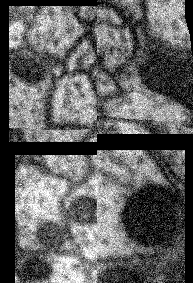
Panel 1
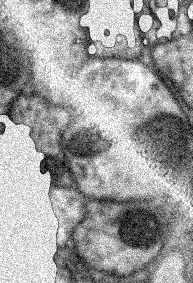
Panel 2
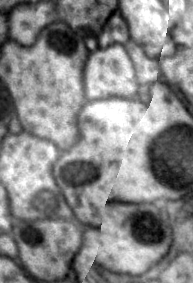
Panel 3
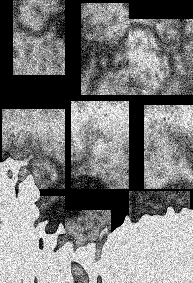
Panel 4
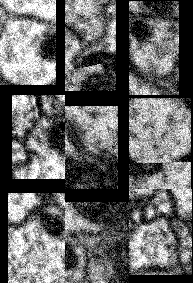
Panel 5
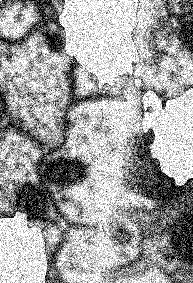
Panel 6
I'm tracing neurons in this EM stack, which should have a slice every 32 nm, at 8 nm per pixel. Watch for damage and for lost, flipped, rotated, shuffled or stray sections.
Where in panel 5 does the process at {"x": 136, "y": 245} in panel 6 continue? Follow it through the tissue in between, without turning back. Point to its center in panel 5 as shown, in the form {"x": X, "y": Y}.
{"x": 31, "y": 55}

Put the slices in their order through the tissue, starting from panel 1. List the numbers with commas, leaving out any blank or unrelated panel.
1, 2, 3, 4, 5, 6

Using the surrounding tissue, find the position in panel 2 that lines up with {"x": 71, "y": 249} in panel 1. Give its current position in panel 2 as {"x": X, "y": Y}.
{"x": 69, "y": 183}

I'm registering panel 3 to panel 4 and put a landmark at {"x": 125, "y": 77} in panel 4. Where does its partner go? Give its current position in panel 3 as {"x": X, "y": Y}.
{"x": 113, "y": 56}

